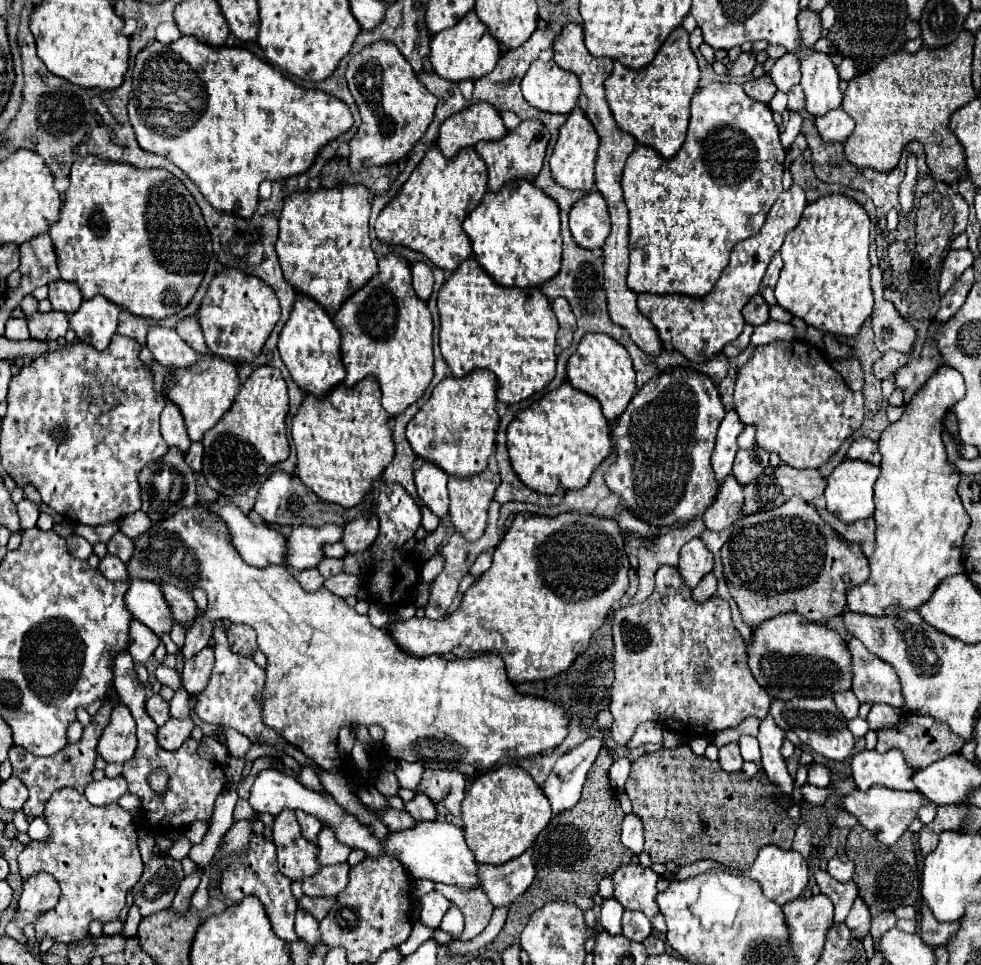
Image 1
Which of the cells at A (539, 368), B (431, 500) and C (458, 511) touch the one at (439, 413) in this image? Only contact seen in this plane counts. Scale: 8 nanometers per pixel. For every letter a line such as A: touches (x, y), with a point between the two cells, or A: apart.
A: touches (484, 369)
B: touches (437, 468)
C: touches (468, 477)

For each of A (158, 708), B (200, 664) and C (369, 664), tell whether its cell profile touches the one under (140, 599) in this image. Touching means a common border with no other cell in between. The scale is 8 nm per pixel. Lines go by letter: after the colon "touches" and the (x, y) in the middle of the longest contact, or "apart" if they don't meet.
A: apart
B: apart
C: touches (143, 579)

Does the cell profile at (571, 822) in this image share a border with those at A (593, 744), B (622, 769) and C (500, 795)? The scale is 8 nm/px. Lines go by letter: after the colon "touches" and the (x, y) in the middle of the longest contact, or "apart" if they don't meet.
A: touches (583, 784)
B: touches (609, 779)
C: touches (541, 831)

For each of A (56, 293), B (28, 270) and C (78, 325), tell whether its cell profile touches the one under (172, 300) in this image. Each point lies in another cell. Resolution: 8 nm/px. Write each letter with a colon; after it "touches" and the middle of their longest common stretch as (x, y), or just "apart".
A: touches (75, 286)
B: touches (55, 254)
C: touches (104, 298)

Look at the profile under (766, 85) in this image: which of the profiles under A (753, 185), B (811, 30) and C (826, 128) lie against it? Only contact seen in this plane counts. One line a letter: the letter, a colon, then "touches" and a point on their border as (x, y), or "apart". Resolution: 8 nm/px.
A: touches (752, 98)
B: apart
C: apart

